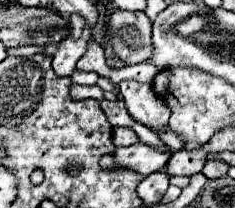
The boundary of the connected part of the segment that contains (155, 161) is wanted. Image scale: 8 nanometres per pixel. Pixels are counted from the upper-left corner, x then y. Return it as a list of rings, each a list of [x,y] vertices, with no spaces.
[[[138,141],[130,147],[120,147],[116,151],[116,155],[104,155],[100,159],[100,165],[104,169],[114,169],[114,167],[134,169],[146,177],[150,173],[162,171],[170,157],[172,157],[170,149],[154,149],[154,147]]]

